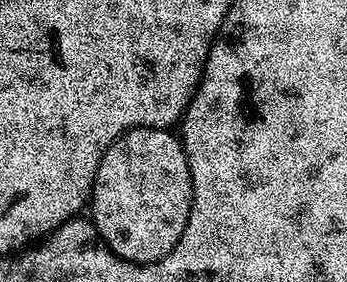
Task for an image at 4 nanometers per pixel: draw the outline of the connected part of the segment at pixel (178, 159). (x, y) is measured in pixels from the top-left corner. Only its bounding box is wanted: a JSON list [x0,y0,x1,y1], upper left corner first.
[90,127,191,264]

